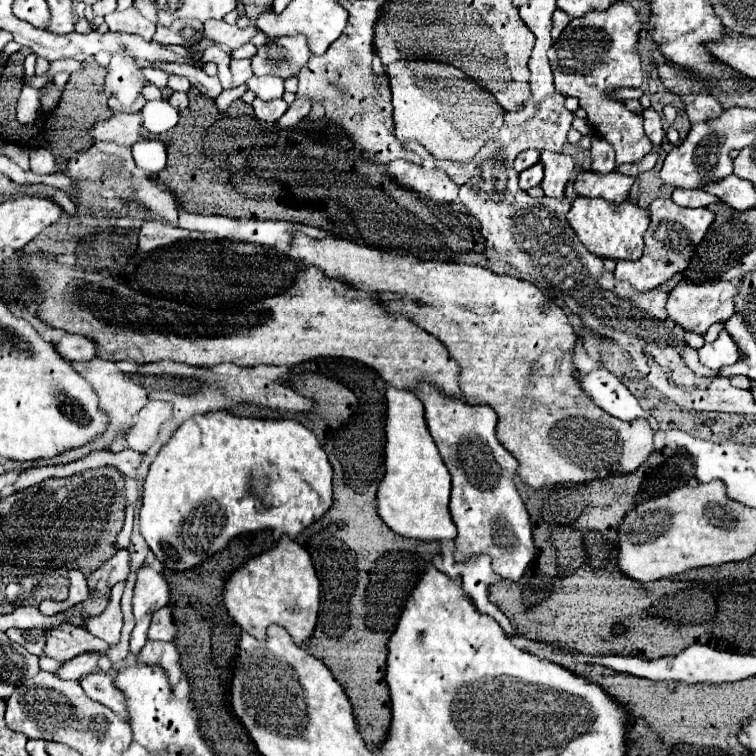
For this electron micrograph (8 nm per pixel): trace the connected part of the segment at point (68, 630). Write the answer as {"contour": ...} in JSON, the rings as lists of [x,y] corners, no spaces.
{"contour":[[[66,622],[58,628],[46,630],[44,638],[46,638],[44,654],[58,662],[68,662],[82,652],[102,652],[104,654],[108,650],[106,642],[92,636],[88,630],[76,628],[74,624],[66,624]]]}

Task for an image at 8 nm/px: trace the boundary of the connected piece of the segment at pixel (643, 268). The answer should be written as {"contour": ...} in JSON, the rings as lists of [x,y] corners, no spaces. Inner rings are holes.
{"contour":[[[670,198],[654,200],[650,204],[650,226],[644,234],[644,254],[640,260],[618,260],[614,268],[616,280],[632,284],[632,288],[636,288],[638,292],[652,290],[658,284],[666,282],[688,266],[694,246],[700,244],[712,220],[714,214],[708,208],[680,208]]]}

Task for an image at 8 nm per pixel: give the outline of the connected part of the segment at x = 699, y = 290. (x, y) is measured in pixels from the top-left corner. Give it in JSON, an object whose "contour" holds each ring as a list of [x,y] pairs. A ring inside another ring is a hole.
{"contour":[[[712,282],[712,284],[676,284],[670,292],[668,292],[668,300],[666,300],[666,312],[668,318],[672,318],[674,322],[678,322],[680,326],[688,328],[688,330],[696,330],[700,334],[704,334],[710,324],[714,322],[724,322],[734,314],[734,298],[736,298],[738,286],[732,282]]]}

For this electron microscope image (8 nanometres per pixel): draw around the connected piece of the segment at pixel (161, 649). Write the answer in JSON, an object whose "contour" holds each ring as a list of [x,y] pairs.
{"contour":[[[148,640],[144,648],[138,654],[140,662],[162,666],[168,672],[170,684],[174,686],[182,674],[180,666],[180,652],[174,642],[160,642],[160,640]]]}

